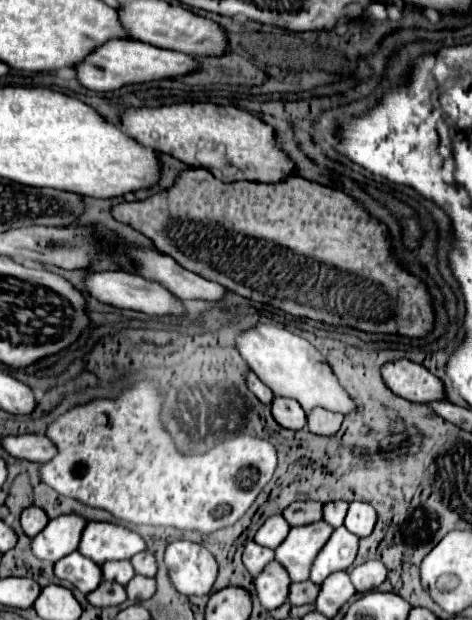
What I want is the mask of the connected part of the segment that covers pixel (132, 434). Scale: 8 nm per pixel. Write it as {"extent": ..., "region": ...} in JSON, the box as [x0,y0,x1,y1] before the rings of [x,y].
{"extent":[42,382,276,564],"region":[[[142,382],[124,392],[118,400],[96,400],[70,410],[46,430],[46,436],[58,444],[60,454],[42,466],[42,480],[62,496],[76,498],[88,506],[104,508],[116,514],[116,518],[132,522],[135,526],[156,528],[156,548],[148,548],[146,542],[147,550],[156,554],[157,564],[158,558],[162,558],[164,564],[164,528],[174,526],[180,530],[214,532],[236,524],[252,506],[262,488],[270,482],[276,470],[276,448],[268,440],[234,436],[226,438],[206,454],[182,456],[176,452],[170,434],[160,424],[160,402],[160,392],[154,384]]]}

